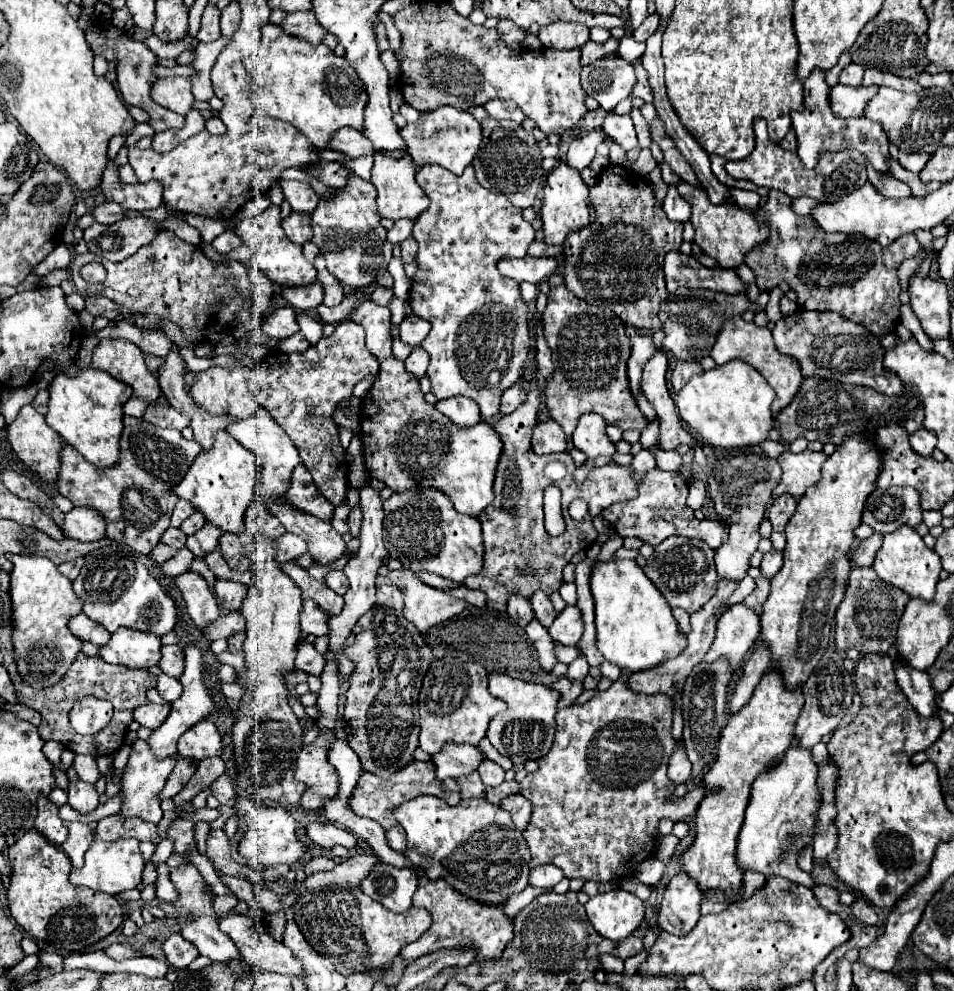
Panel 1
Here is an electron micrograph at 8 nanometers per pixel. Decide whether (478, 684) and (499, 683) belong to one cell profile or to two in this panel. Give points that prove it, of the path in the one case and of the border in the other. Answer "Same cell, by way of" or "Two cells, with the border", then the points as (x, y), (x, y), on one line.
Two cells, with the border (486, 737), (490, 722), (494, 719), (494, 716), (507, 710), (506, 702), (490, 694), (488, 690), (489, 674)

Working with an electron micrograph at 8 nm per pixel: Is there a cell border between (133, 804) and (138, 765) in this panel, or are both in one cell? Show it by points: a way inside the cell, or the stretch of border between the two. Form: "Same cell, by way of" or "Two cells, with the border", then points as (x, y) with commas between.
Same cell, by way of (131, 799)

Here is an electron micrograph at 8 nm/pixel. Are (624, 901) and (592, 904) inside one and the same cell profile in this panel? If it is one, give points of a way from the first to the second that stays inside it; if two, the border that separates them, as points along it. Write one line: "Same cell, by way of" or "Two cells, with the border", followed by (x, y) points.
Same cell, by way of (608, 901)

